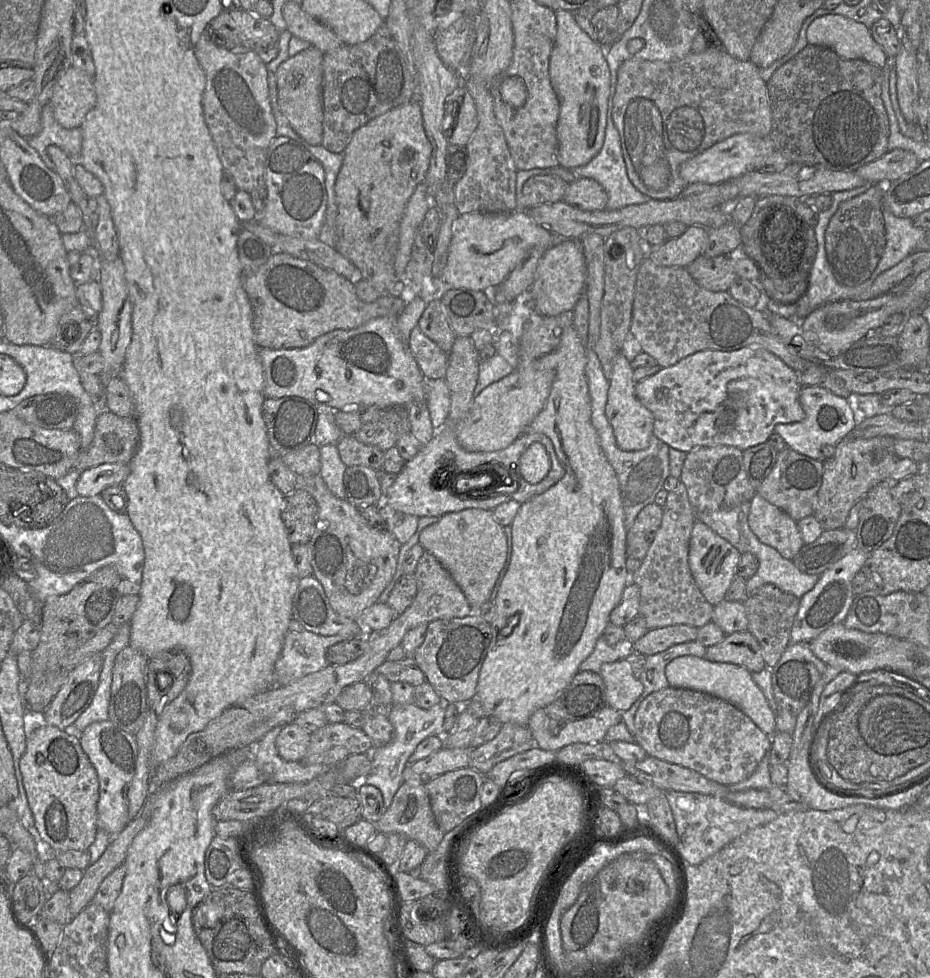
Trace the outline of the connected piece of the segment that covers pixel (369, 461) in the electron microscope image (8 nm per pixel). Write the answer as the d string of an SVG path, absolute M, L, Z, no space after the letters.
M343 435L336 446L342 462L347 467L361 465L375 471L383 469L384 452L358 441L354 435Z

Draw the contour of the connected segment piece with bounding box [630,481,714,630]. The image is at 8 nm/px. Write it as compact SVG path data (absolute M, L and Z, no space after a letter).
M679 481L676 488L668 492L661 525L640 568L630 575L630 581L640 588L639 614L644 617L648 630L678 624L700 628L712 621L714 606L699 590L688 562L691 532L696 521L686 487Z

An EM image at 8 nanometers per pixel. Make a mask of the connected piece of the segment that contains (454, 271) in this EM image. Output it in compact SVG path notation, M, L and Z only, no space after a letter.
M527 211L462 214L453 223L442 280L448 289L493 292L531 249L549 249L558 240L555 236L536 224Z

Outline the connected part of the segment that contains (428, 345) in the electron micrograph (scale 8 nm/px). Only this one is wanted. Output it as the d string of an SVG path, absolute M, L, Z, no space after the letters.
M418 326L410 333L408 347L426 379L444 379L449 353L426 337Z

